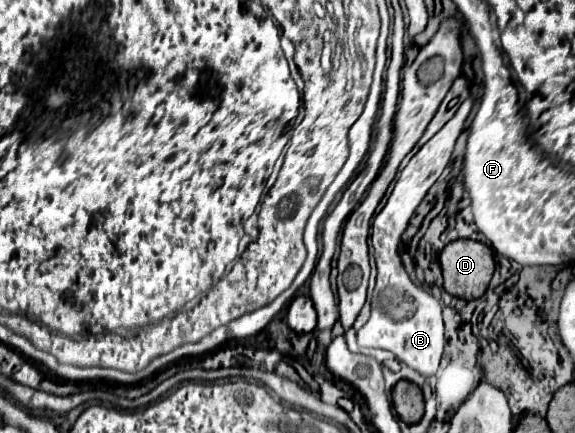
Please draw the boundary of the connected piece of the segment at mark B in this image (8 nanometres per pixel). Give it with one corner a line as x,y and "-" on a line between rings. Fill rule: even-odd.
467,98
457,114
429,140
425,142
419,152
409,160
409,164
399,172
399,178
395,182
395,188
385,204
385,208
375,216
371,226
371,244
375,248
375,262
377,262
377,284
371,298
371,318
367,324
357,332
359,346
365,348
381,348
389,350
397,356
397,360
405,362
409,368
417,370
421,376
429,378
437,372
439,360
444,352
445,336
444,322
441,318
441,302
435,300
429,292
417,288
399,258
399,240
403,230
407,228
407,222
427,190
435,184
435,180
441,176
443,168
449,164
453,144
457,136
463,132
465,120
471,112
473,100

